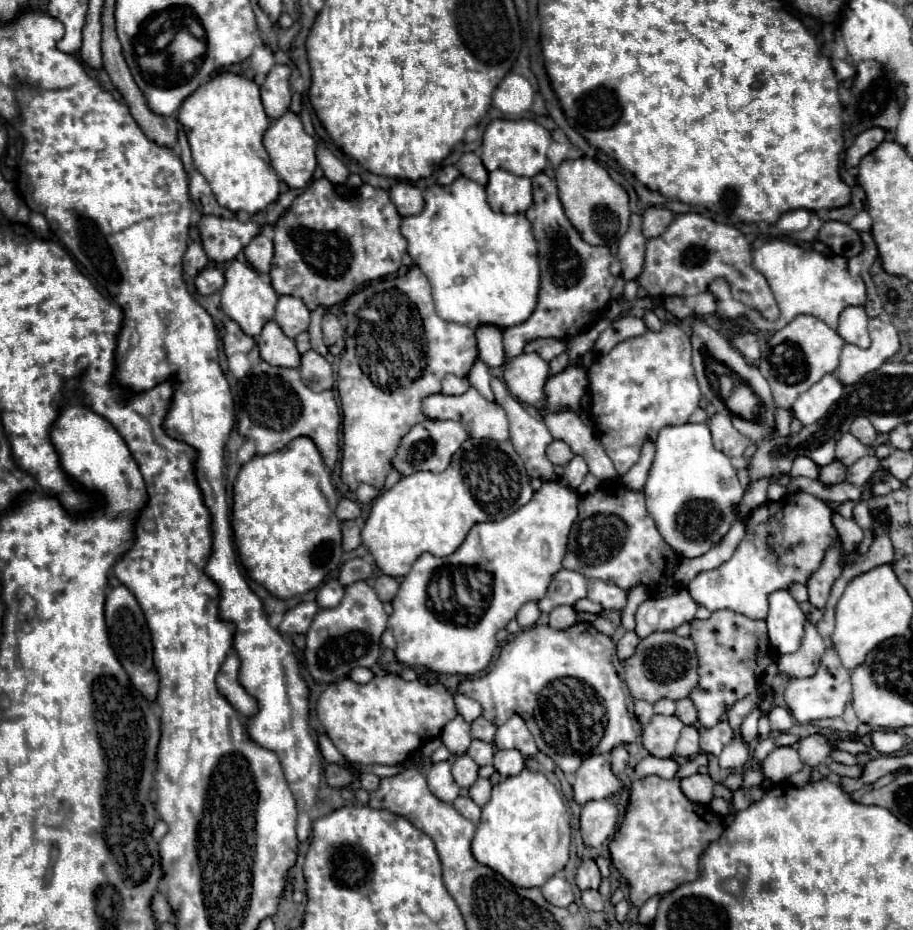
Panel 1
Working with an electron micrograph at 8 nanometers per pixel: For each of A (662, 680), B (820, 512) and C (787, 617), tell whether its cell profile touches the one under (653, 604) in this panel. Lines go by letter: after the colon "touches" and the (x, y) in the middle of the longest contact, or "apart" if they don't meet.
A: touches (656, 632)
B: touches (691, 597)
C: apart

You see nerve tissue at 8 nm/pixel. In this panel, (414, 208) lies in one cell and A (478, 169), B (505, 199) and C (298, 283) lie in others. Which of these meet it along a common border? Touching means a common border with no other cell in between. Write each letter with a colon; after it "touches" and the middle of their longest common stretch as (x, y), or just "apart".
A: apart
B: apart
C: touches (394, 204)

